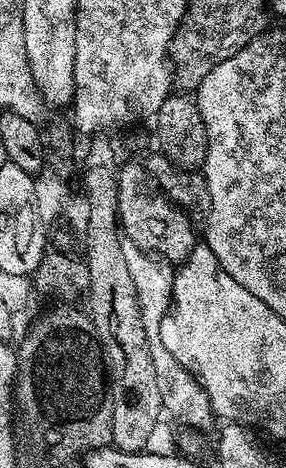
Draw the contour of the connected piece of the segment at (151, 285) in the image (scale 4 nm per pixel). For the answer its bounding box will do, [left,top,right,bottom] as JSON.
[121,241,215,432]

